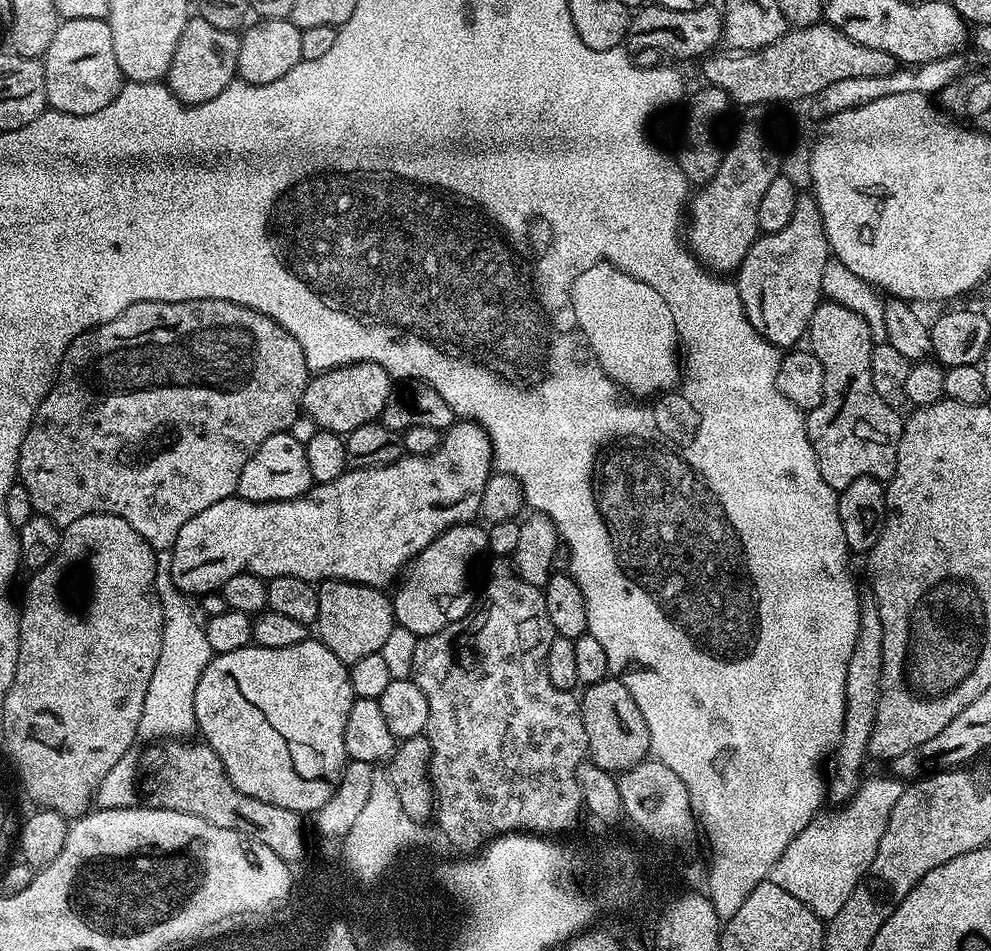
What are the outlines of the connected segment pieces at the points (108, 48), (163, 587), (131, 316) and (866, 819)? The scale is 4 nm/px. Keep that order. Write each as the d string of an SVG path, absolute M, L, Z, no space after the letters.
M70 19L61 21L54 39L42 57L49 107L75 116L94 114L117 97L124 79L114 55L113 34L105 19Z
M160 554L156 558L156 596L164 611L162 650L158 650L158 666L154 666L154 674L150 677L150 690L146 690L140 736L188 738L193 735L191 732L197 731L194 690L198 686L198 678L202 678L202 670L206 670L214 653L210 642L206 642L203 623L199 619L196 621L193 601L174 582L172 558L168 554Z
M225 300L138 302L122 310L118 318L110 318L110 322L83 332L64 351L52 389L38 406L26 438L22 438L19 483L24 484L30 494L33 513L50 518L57 526L69 524L95 512L109 512L130 522L130 526L134 526L134 530L138 530L138 534L142 534L142 538L154 550L171 549L172 543L178 538L178 530L182 530L182 526L186 526L194 514L202 514L206 506L214 506L214 502L222 502L236 495L238 478L242 478L242 466L250 462L254 450L258 450L258 446L262 446L270 434L289 431L291 423L302 414L304 391L309 379L302 346L283 326L258 310Z
M891 774L872 776L869 780L867 777L851 800L833 807L833 812L821 811L809 822L806 830L794 838L794 842L786 846L786 854L782 854L780 861L772 867L770 879L782 886L786 894L794 894L794 898L798 898L798 902L806 905L815 916L831 918L838 914L838 910L846 906L846 898L854 894L854 886L858 886L874 862L874 854L878 854L878 842L882 842L882 834L886 834L886 824L890 822L890 812L894 810L898 798L902 798L905 787L905 781Z

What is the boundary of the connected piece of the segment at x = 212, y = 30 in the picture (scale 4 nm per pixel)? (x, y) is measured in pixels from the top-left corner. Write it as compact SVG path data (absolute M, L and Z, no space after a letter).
M199 18L189 19L182 30L182 38L178 38L178 46L174 46L174 58L166 77L168 91L183 104L201 104L218 98L218 94L237 79L239 49L240 36L236 32L217 30L210 22Z

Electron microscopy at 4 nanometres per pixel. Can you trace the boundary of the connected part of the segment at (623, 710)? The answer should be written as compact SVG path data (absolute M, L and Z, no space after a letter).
M609 676L598 683L587 685L584 692L580 698L580 713L583 716L591 763L607 772L619 774L647 759L652 746L649 730L626 686L617 678Z

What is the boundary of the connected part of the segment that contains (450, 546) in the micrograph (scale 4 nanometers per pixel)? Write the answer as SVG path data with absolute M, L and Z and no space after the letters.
M473 522L470 524L459 524L453 528L447 528L442 535L430 546L426 546L426 550L422 550L416 557L413 558L412 563L408 565L406 571L403 573L402 579L395 585L396 592L391 593L392 605L394 606L394 614L396 615L397 625L410 630L416 637L433 636L438 634L446 626L450 626L454 622L458 622L462 618L466 618L466 614L471 612L478 600L478 592L472 589L472 567L480 560L480 555L485 555L488 552L488 534L483 527L479 528L479 523Z

